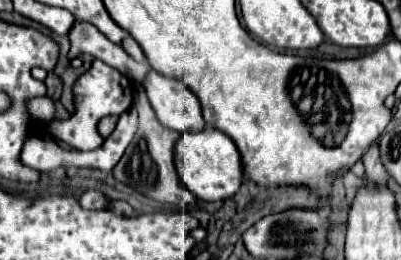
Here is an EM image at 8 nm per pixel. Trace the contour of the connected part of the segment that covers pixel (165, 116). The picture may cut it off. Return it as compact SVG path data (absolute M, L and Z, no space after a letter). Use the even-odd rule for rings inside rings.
M150 71L144 79L148 101L158 121L176 133L198 133L206 127L198 97L178 79Z

